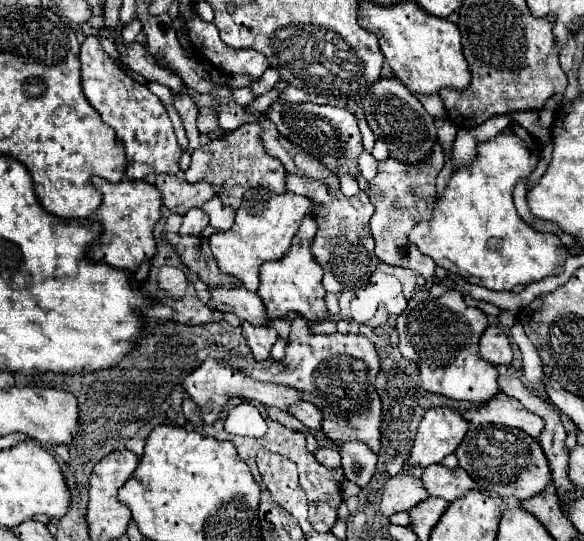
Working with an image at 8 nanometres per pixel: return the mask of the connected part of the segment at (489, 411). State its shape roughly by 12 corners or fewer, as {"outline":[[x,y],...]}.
{"outline":[[498,394],[470,410],[470,424],[502,424],[538,436],[544,420]]}

